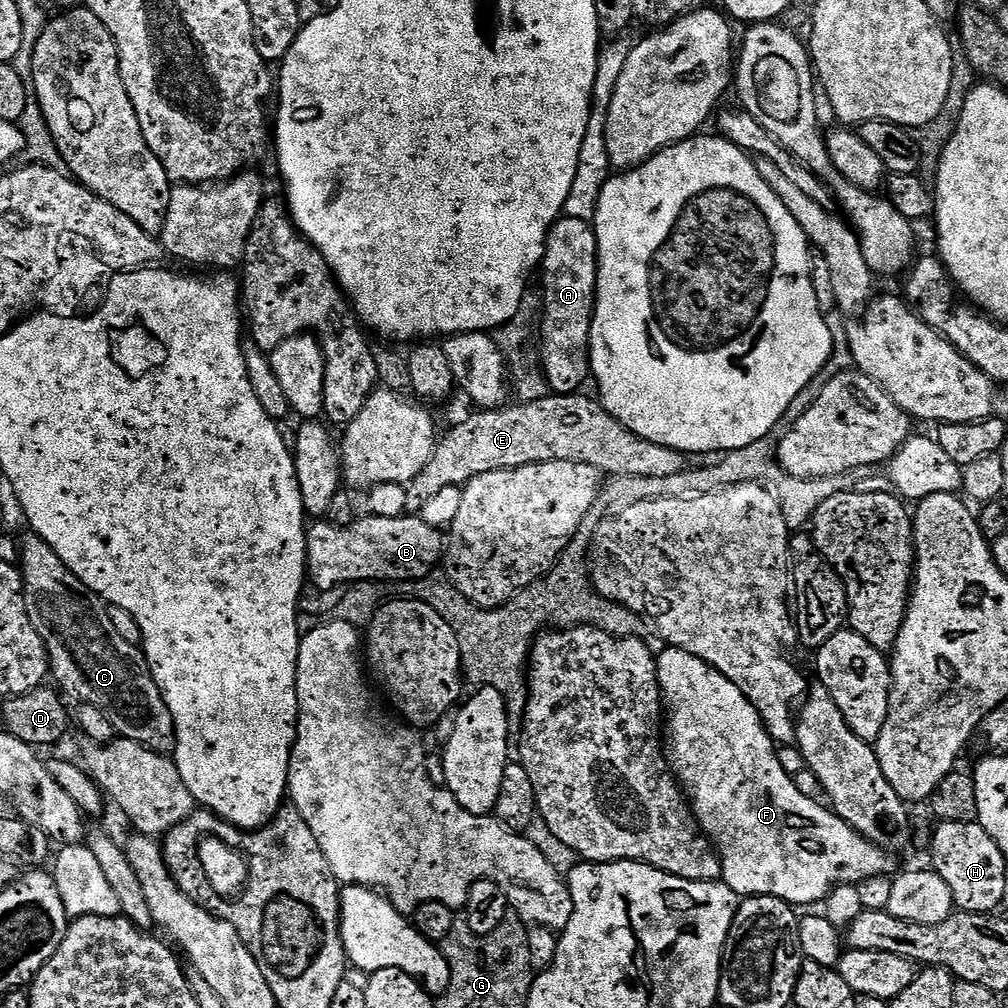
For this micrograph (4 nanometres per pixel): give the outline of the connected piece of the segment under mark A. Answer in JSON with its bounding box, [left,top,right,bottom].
[538,215,598,396]

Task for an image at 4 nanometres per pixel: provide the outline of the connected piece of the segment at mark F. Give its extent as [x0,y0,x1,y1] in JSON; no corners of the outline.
[656,647,893,906]

